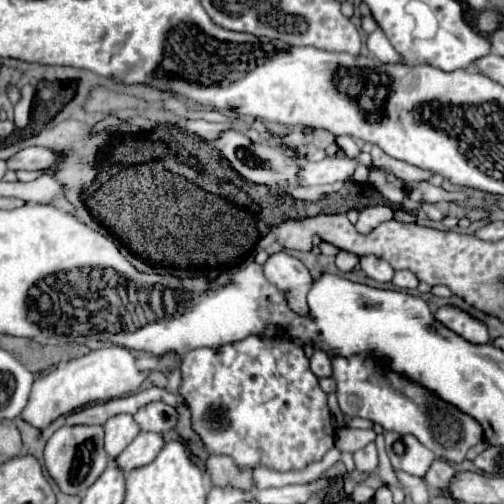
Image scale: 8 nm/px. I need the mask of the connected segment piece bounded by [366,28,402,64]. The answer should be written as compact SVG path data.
M376 28L368 36L368 50L372 56L376 56L384 64L402 64L402 58L398 58L398 52L390 46L386 34L382 34L382 28Z

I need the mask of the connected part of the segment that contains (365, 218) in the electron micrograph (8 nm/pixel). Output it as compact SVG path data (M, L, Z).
M368 206L368 208L360 210L360 218L356 222L356 228L358 228L358 232L366 234L390 218L394 218L394 210L390 206Z

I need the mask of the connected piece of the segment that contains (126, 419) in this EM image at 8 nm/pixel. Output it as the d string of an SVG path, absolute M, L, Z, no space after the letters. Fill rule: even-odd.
M118 414L104 424L104 432L106 432L104 438L106 454L110 458L116 458L138 436L140 428L130 414Z

